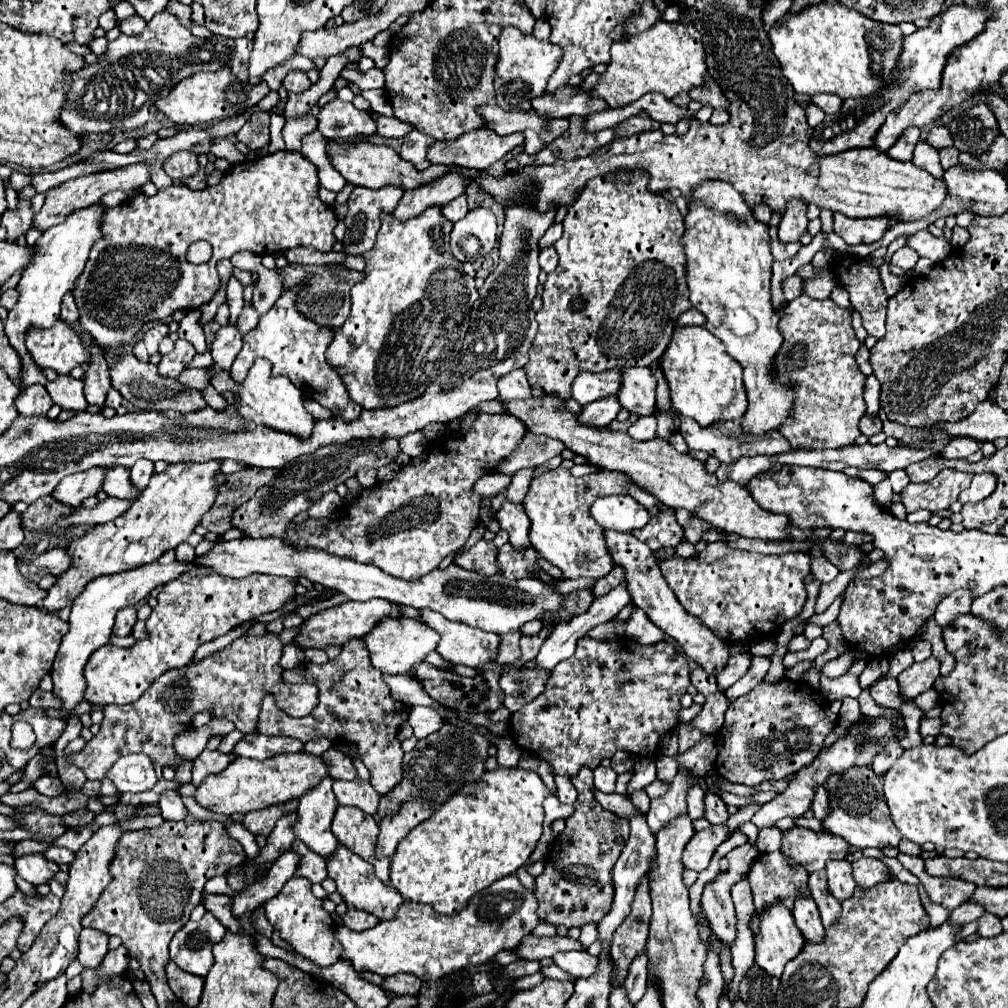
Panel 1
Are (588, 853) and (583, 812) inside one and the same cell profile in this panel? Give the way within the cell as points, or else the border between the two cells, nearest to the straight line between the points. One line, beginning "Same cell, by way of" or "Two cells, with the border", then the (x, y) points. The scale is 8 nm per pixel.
Same cell, by way of (591, 850), (591, 837)

